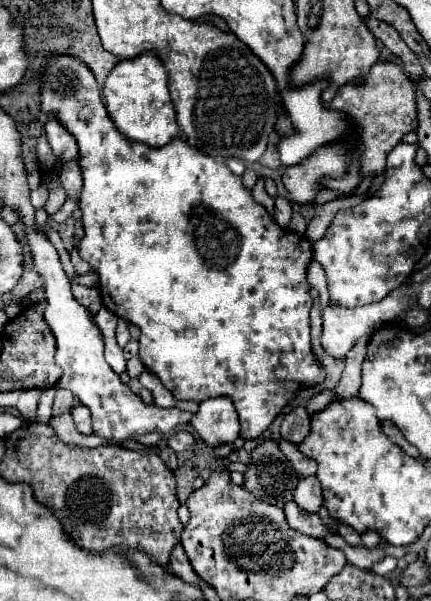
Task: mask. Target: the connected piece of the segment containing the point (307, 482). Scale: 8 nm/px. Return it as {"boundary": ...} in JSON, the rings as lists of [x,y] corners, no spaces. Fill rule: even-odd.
{"boundary":[[[316,475],[314,477],[302,477],[302,481],[298,481],[294,501],[306,511],[314,511],[316,513],[320,509],[320,505],[322,505],[322,491],[320,491]]]}

